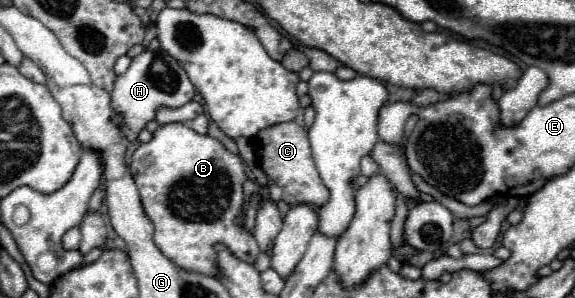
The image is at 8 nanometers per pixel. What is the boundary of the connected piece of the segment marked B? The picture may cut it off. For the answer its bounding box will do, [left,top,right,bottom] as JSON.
[129,124,259,278]

